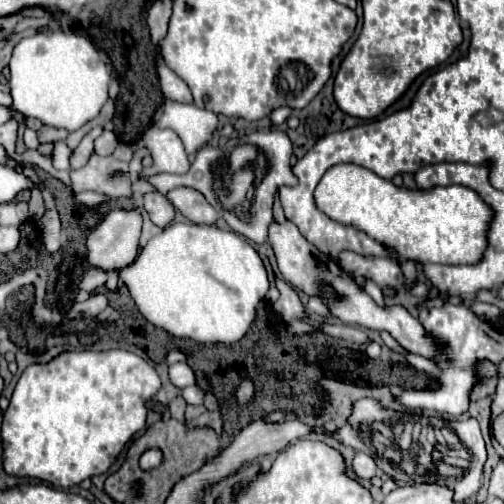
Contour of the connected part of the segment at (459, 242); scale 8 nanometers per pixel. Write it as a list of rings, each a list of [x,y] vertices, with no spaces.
[[[357,164],[331,166],[313,192],[317,208],[331,220],[353,226],[389,250],[397,250],[397,264],[407,260],[417,264],[479,264],[489,244],[489,228],[493,222],[493,208],[471,188],[461,184],[433,186],[429,190],[395,186],[391,180],[377,176],[375,172]]]

